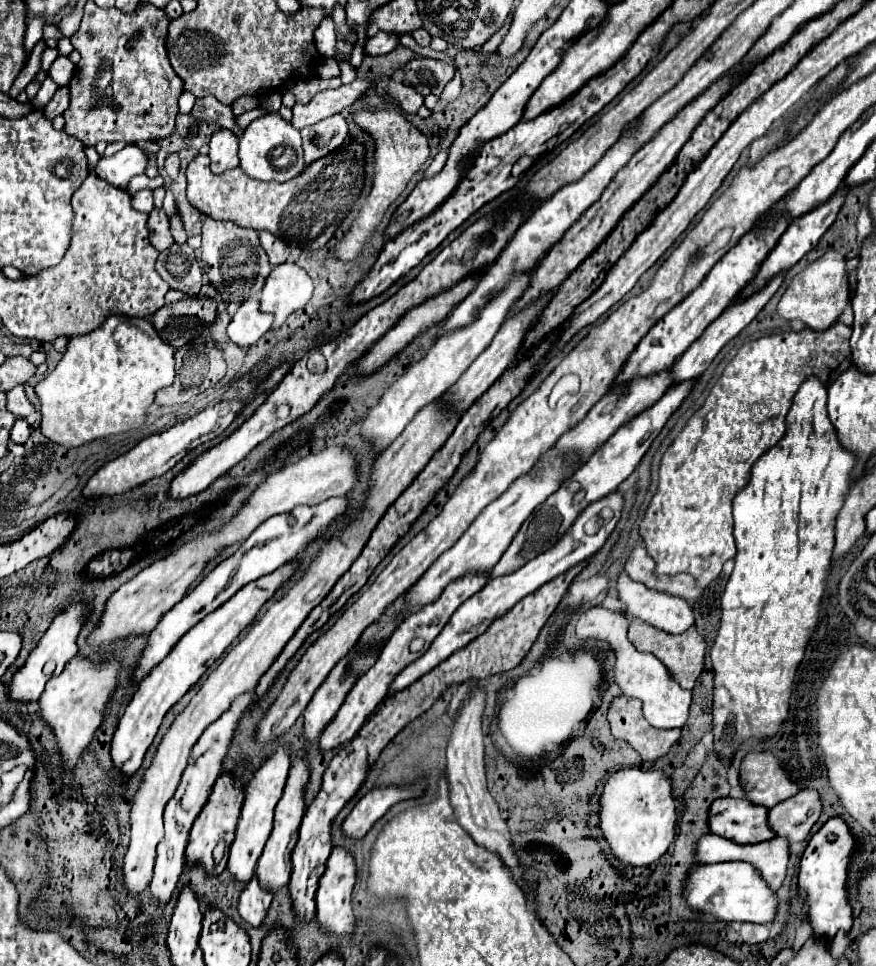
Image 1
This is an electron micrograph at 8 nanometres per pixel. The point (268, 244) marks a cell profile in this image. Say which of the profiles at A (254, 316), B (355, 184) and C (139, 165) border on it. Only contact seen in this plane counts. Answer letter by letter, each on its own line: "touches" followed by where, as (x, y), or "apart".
A: apart
B: touches (277, 236)
C: apart

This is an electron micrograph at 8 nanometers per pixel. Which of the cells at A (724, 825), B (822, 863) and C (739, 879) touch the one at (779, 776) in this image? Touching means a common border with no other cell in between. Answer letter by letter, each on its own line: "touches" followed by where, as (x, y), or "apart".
A: touches (756, 803)
B: apart
C: apart

